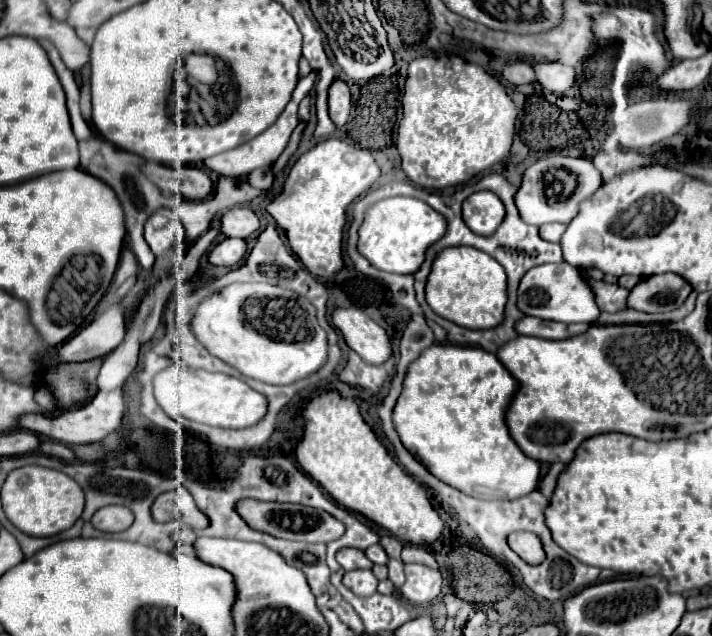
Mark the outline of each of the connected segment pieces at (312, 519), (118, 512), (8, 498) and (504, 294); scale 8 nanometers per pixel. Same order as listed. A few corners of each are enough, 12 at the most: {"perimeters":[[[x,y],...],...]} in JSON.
{"perimeters":[[[244,499],[240,517],[280,539],[330,543],[344,523],[322,509]],[[122,505],[98,509],[92,525],[104,533],[118,533],[134,523]],[[56,469],[8,475],[2,505],[30,537],[54,537],[84,511],[84,491]],[[474,247],[444,249],[426,301],[466,329],[504,321],[504,269]]]}

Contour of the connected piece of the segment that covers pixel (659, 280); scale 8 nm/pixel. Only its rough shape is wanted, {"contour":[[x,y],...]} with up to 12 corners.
{"contour":[[676,273],[642,279],[628,307],[644,313],[678,309],[692,293]]}

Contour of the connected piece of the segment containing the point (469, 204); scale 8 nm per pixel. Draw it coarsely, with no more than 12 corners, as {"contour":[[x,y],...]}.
{"contour":[[478,191],[462,205],[464,223],[490,237],[506,209],[492,191]]}

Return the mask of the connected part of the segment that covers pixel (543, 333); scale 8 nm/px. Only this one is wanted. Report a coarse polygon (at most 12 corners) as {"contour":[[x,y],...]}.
{"contour":[[538,317],[516,323],[520,335],[540,339],[568,339],[590,325],[564,325]]}

